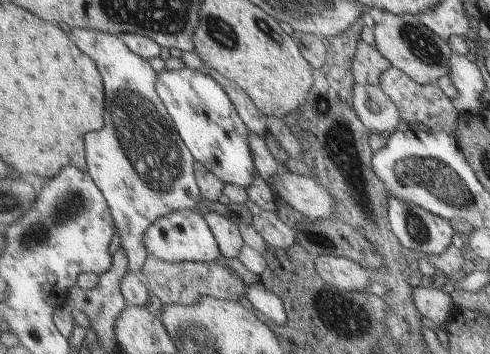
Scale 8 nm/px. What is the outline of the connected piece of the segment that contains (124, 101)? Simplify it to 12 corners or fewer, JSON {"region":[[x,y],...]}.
{"region":[[72,37],[104,73],[87,172],[139,274],[157,217],[192,210],[195,159],[118,37]]}

